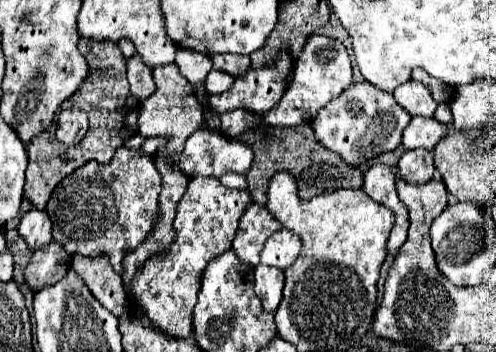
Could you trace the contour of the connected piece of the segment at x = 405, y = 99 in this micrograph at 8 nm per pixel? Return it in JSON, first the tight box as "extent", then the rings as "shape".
{"extent":[393,82,437,116],"shape":[[[405,82],[393,90],[393,98],[411,114],[411,116],[433,116],[437,102],[429,94],[429,88],[419,82]]]}

